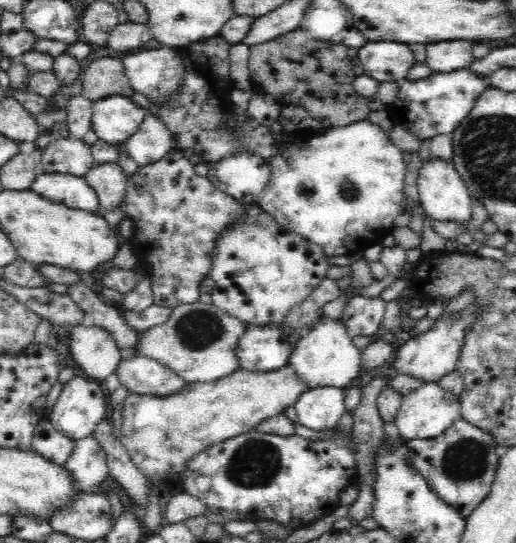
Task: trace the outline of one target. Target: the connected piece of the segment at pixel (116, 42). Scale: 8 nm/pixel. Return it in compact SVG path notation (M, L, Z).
M130 21L120 23L112 29L107 40L107 46L112 50L121 50L127 53L141 50L141 47L152 38L145 24L136 24Z

